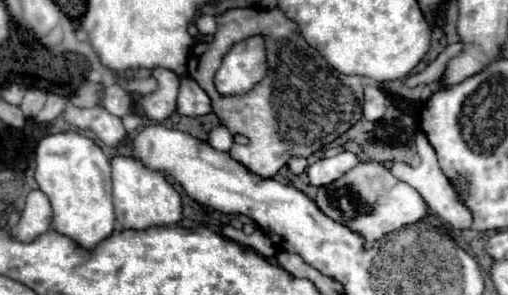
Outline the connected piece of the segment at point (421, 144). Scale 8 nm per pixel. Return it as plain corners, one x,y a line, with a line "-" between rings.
422,131
416,133
416,145
418,145
418,155
422,159
420,165
418,167
410,167
410,165
404,165
404,163
392,163
390,165
392,175
398,177
400,181
412,185
428,201
428,207
434,211
434,215
438,215
440,219
444,219
446,223
450,223
456,229
470,229
470,225
472,225
472,213
468,213
468,209
458,201
452,183
448,181
448,177
444,177
444,173
442,173
442,169
438,165
436,153
434,153
432,145
428,143
428,139
424,137

